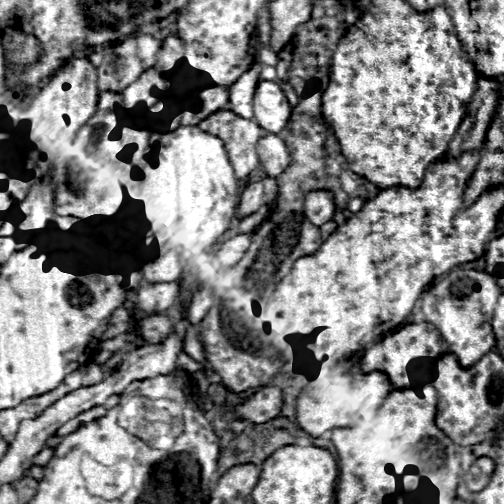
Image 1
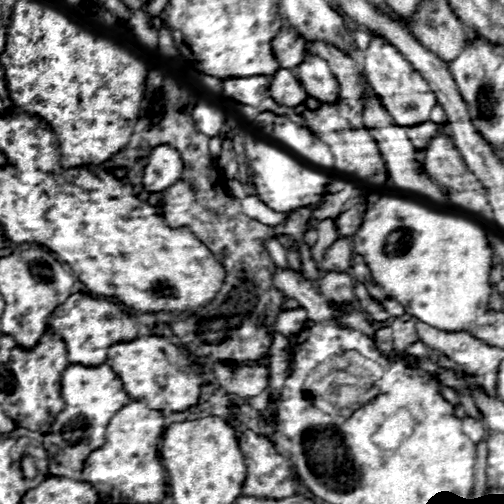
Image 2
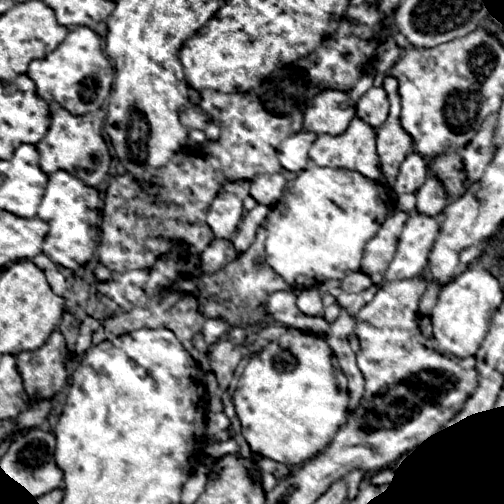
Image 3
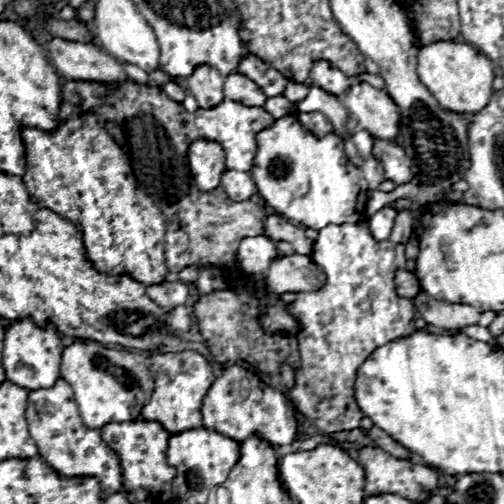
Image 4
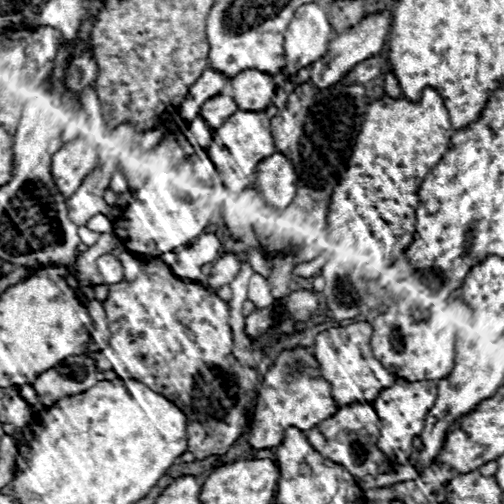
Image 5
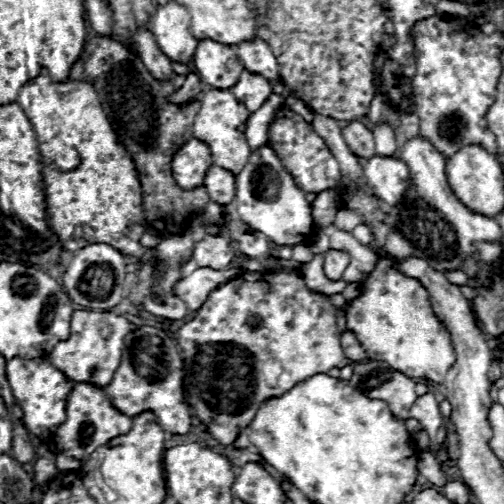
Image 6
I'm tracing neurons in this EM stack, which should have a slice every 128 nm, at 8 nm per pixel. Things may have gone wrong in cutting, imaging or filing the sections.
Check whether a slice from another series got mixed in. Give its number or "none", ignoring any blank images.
none

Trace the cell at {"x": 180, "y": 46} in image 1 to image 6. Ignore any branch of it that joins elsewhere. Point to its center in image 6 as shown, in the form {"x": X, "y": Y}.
{"x": 360, "y": 141}

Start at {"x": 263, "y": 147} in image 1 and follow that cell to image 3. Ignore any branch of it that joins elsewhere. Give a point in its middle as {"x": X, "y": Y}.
{"x": 292, "y": 153}

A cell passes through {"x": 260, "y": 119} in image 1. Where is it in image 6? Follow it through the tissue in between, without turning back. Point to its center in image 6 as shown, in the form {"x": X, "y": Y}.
{"x": 190, "y": 165}

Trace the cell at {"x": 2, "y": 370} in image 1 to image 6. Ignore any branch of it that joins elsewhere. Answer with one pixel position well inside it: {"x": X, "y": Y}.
{"x": 393, "y": 318}

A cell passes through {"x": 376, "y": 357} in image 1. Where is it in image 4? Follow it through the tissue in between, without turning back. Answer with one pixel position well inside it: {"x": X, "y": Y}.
{"x": 181, "y": 380}

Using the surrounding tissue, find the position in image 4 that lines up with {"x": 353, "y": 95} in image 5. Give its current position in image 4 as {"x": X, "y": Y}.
{"x": 105, "y": 118}

